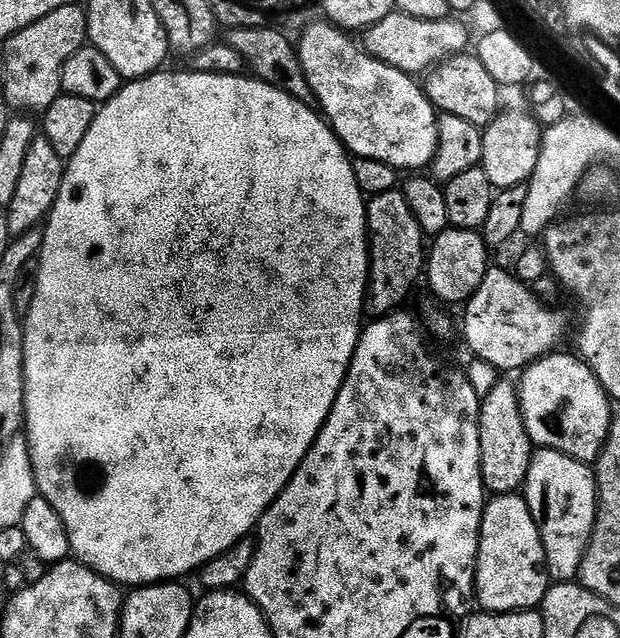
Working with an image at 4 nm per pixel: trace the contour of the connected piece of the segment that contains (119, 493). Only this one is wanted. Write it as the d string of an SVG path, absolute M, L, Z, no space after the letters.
M159 71L159 72L156 72L156 73L152 73L152 74L150 74L150 76L149 76L149 77L140 77L140 78L138 78L138 80L137 80L137 82L136 82L136 83L130 83L130 84L127 84L127 85L126 85L126 86L125 86L125 87L123 87L123 89L121 89L121 91L120 91L120 92L119 92L119 93L118 93L118 94L117 94L117 95L116 95L116 96L115 96L115 97L114 97L114 98L112 98L112 100L110 100L110 101L107 101L107 102L105 102L105 104L103 104L103 105L102 105L102 106L101 106L101 108L99 108L99 109L98 109L98 110L97 110L97 112L95 112L95 114L94 114L94 122L93 122L93 123L92 123L92 127L88 127L88 135L84 135L84 143L80 143L80 151L76 151L76 155L75 155L75 156L74 156L74 157L72 157L72 158L69 158L69 161L68 161L68 164L67 164L67 165L66 165L66 173L65 173L65 174L64 174L64 176L63 176L63 177L62 177L62 186L61 186L61 187L60 187L60 191L59 191L59 192L58 192L58 198L57 198L57 199L56 199L56 203L55 203L55 204L54 204L54 209L53 209L53 211L52 211L52 212L51 212L51 213L50 213L50 216L49 216L49 218L48 218L48 220L47 220L47 221L46 221L46 222L45 222L45 225L44 225L44 232L43 232L43 235L42 235L42 252L41 252L41 254L40 254L40 256L39 256L39 257L38 257L38 258L37 258L37 262L38 262L38 286L37 286L37 287L36 287L36 295L35 295L35 296L34 296L34 298L33 298L33 299L32 299L32 307L31 307L31 308L30 308L30 309L29 309L29 310L28 310L28 311L27 311L27 312L26 312L26 314L25 314L25 315L24 315L24 332L25 332L25 335L26 335L26 342L25 342L25 343L24 343L24 387L23 387L23 388L22 388L22 394L21 394L21 396L20 396L20 401L21 401L21 402L22 402L22 401L23 401L23 403L24 403L24 404L26 404L26 413L25 413L25 412L24 412L24 436L25 436L25 438L26 438L26 444L27 444L27 445L29 445L29 447L30 447L30 463L31 463L31 465L32 465L32 467L33 467L33 468L34 468L34 484L35 484L35 486L36 486L36 489L37 489L37 492L38 492L38 493L39 493L39 494L40 494L40 496L41 496L41 497L43 497L43 498L44 498L44 499L48 499L48 503L52 503L52 507L54 507L54 508L55 508L55 509L56 509L56 515L60 515L60 519L62 519L62 520L63 520L63 521L64 521L64 527L65 527L65 528L66 528L66 530L67 530L67 531L68 531L68 535L69 535L69 536L70 536L70 552L71 552L71 554L73 554L73 556L74 556L74 557L75 557L75 558L77 558L77 560L79 560L79 561L81 561L81 562L82 562L82 564L83 564L83 565L87 565L87 566L88 566L88 568L89 568L89 569L95 569L95 571L97 571L97 572L98 572L98 573L99 573L99 575L101 575L101 576L102 576L102 577L107 577L107 579L108 579L108 580L109 580L109 581L112 581L112 582L114 582L114 584L115 584L115 585L117 585L117 586L119 586L119 587L141 587L141 586L144 586L144 585L156 585L156 584L158 584L158 582L159 582L159 581L172 581L172 580L175 580L175 579L182 579L182 576L184 576L184 575L185 575L185 573L190 573L190 572L192 572L192 571L193 571L193 569L194 569L194 572L195 572L195 571L198 571L198 570L201 570L201 568L202 568L202 566L204 566L204 565L206 565L206 564L207 564L207 563L209 563L209 561L211 561L211 560L212 560L212 559L216 559L216 558L217 558L217 557L219 557L219 555L220 555L220 554L221 554L221 553L226 553L226 552L227 552L227 551L229 551L229 549L230 549L230 548L232 548L232 547L233 547L233 545L236 545L236 544L238 544L238 542L240 542L240 541L244 541L244 540L247 540L247 538L249 538L249 537L250 537L250 536L251 536L251 534L253 534L253 533L254 533L254 532L255 532L255 529L256 529L256 526L257 526L257 524L258 524L258 522L259 522L259 521L261 521L261 520L262 520L262 517L263 517L263 516L264 516L264 514L265 514L265 513L266 513L266 508L267 508L267 507L268 507L268 506L269 506L269 505L270 505L270 504L272 504L272 503L273 503L273 501L275 501L275 500L276 500L276 498L277 498L277 497L279 497L279 495L280 495L280 494L282 494L282 491L283 491L283 489L285 489L285 487L286 487L286 485L287 485L287 484L288 484L288 482L290 482L290 480L291 480L291 479L292 479L292 475L293 475L293 474L294 474L294 473L295 473L295 471L296 471L296 470L298 470L298 468L299 468L299 467L300 467L300 463L301 463L301 462L302 462L302 460L304 460L304 459L305 459L305 457L306 457L306 453L307 453L307 452L308 452L308 450L310 450L310 449L311 449L311 448L312 448L312 446L314 446L314 441L315 441L315 439L316 439L316 438L318 438L318 432L320 432L320 431L321 431L321 429L322 429L322 428L323 428L323 427L324 427L324 423L325 423L325 422L326 422L326 420L327 420L327 419L328 419L328 415L329 415L329 414L330 414L330 412L331 412L331 411L332 411L332 407L333 407L333 406L334 406L334 404L335 404L335 403L336 403L336 395L337 395L337 394L338 394L338 392L339 392L339 391L340 391L340 387L341 387L341 386L342 386L342 384L343 384L343 383L344 383L344 379L345 379L345 378L346 378L346 372L347 372L347 371L348 371L348 367L349 367L349 366L350 366L350 363L351 363L351 361L352 361L352 355L353 355L353 354L354 354L354 352L355 352L355 351L356 351L356 343L357 343L357 342L358 342L358 337L359 337L359 335L361 335L361 333L362 333L362 330L363 330L363 328L364 328L364 320L363 320L363 321L362 321L362 317L363 317L363 318L364 318L364 306L365 306L365 303L366 303L366 287L367 287L367 284L368 284L368 282L369 282L369 280L370 280L370 246L369 246L369 244L368 244L368 234L367 234L367 231L366 231L366 203L367 203L367 198L366 198L366 197L365 197L365 196L364 196L364 194L363 194L363 193L362 193L362 192L361 192L361 191L360 191L360 187L359 187L359 186L358 186L358 184L357 184L357 183L356 183L356 175L355 175L355 174L354 174L354 162L353 162L353 160L352 160L352 157L351 157L351 154L350 154L350 153L349 153L349 152L348 152L348 150L347 150L347 148L346 148L346 146L345 146L345 145L343 145L343 144L342 144L342 142L341 142L341 141L339 141L339 139L338 139L338 137L337 137L337 136L336 136L336 135L335 135L335 133L334 133L334 130L333 130L333 129L331 129L331 128L330 128L330 126L329 126L329 124L327 124L327 122L326 122L326 121L325 121L325 120L323 120L323 118L322 118L322 117L321 117L321 116L319 116L319 114L318 114L318 113L317 113L317 112L315 112L315 110L314 110L314 109L313 109L313 108L311 108L311 109L312 109L312 110L310 110L310 109L309 109L309 108L310 108L310 107L311 107L311 106L310 106L310 105L309 105L309 104L307 104L307 102L305 102L305 101L300 101L300 100L298 100L298 98L297 98L297 97L292 97L292 96L290 96L290 94L288 94L288 93L285 93L285 92L284 92L284 91L280 91L280 90L279 90L279 89L277 89L277 88L276 88L276 87L272 87L272 86L271 86L271 85L265 85L265 84L264 84L264 83L263 83L263 82L262 82L262 81L260 81L260 80L257 80L257 79L255 79L255 78L254 78L254 77L253 77L253 76L250 76L250 75L239 75L239 76L226 76L226 75L224 75L224 74L216 74L216 73L214 73L214 74L204 74L204 73L198 73L198 72L193 72L193 71L186 71L186 73L166 73L166 72L167 72L167 71Z

